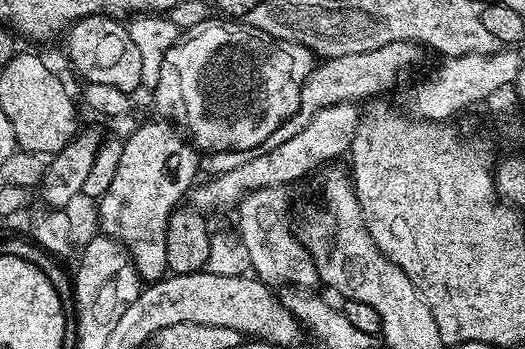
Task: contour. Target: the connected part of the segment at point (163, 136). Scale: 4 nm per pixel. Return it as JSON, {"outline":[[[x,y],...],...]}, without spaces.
{"outline":[[[157,121],[158,123],[142,123],[130,136],[125,136],[122,144],[122,152],[120,153],[120,162],[116,169],[116,177],[112,177],[112,185],[108,185],[108,189],[103,193],[101,199],[97,200],[98,206],[98,225],[101,234],[109,237],[109,239],[116,240],[117,243],[122,244],[126,248],[126,252],[130,255],[130,260],[133,261],[134,267],[138,271],[138,278],[146,283],[154,283],[156,280],[163,278],[167,274],[168,268],[166,266],[166,226],[170,220],[171,213],[183,202],[182,199],[191,194],[192,188],[195,186],[196,180],[199,178],[198,167],[200,171],[200,155],[193,143],[182,139],[178,136],[179,128],[171,125],[166,121]]]}

